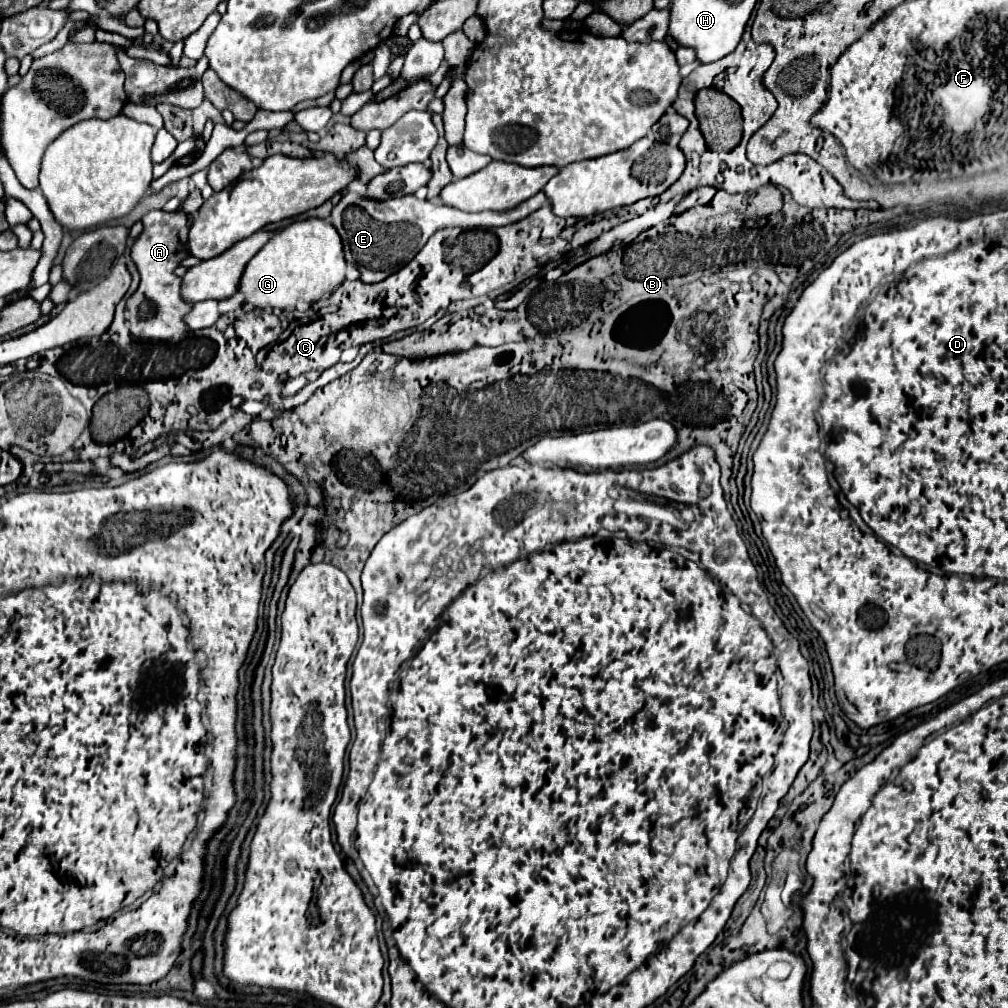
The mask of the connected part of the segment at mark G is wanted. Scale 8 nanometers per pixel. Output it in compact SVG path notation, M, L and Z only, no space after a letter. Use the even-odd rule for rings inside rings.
M323 219L295 221L275 233L273 239L253 255L241 275L239 293L243 293L245 305L253 309L271 307L279 313L283 309L295 309L299 301L315 303L329 297L337 285L343 283L345 267L341 237L331 223Z

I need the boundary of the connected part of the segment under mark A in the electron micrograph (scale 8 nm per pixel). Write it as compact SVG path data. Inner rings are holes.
M149 211L141 219L143 233L137 237L137 241L131 247L131 259L135 261L141 283L137 291L127 299L127 311L129 311L129 331L135 337L143 339L159 339L159 341L169 341L169 339L181 339L185 335L185 323L183 315L191 311L191 303L185 303L181 299L181 277L177 277L173 271L179 267L181 259L189 257L189 245L187 245L187 235L189 235L189 221L185 219L183 213L173 211ZM141 303L151 303L153 305L153 315L147 319L139 317L139 307Z

